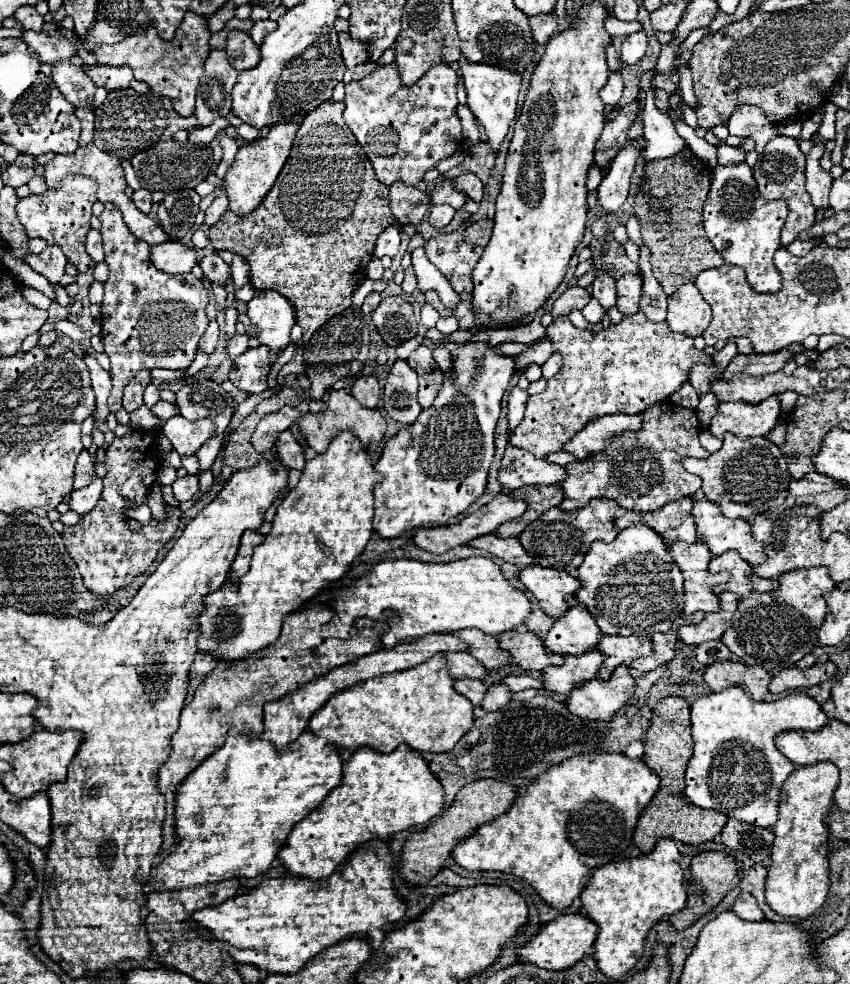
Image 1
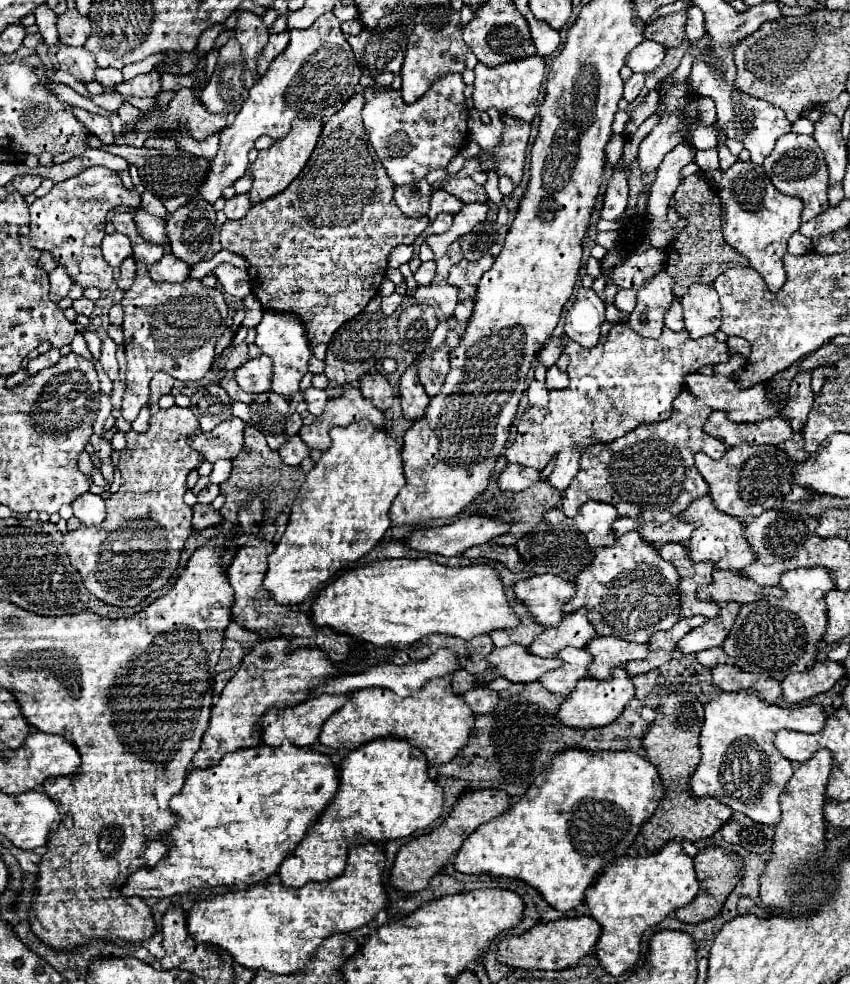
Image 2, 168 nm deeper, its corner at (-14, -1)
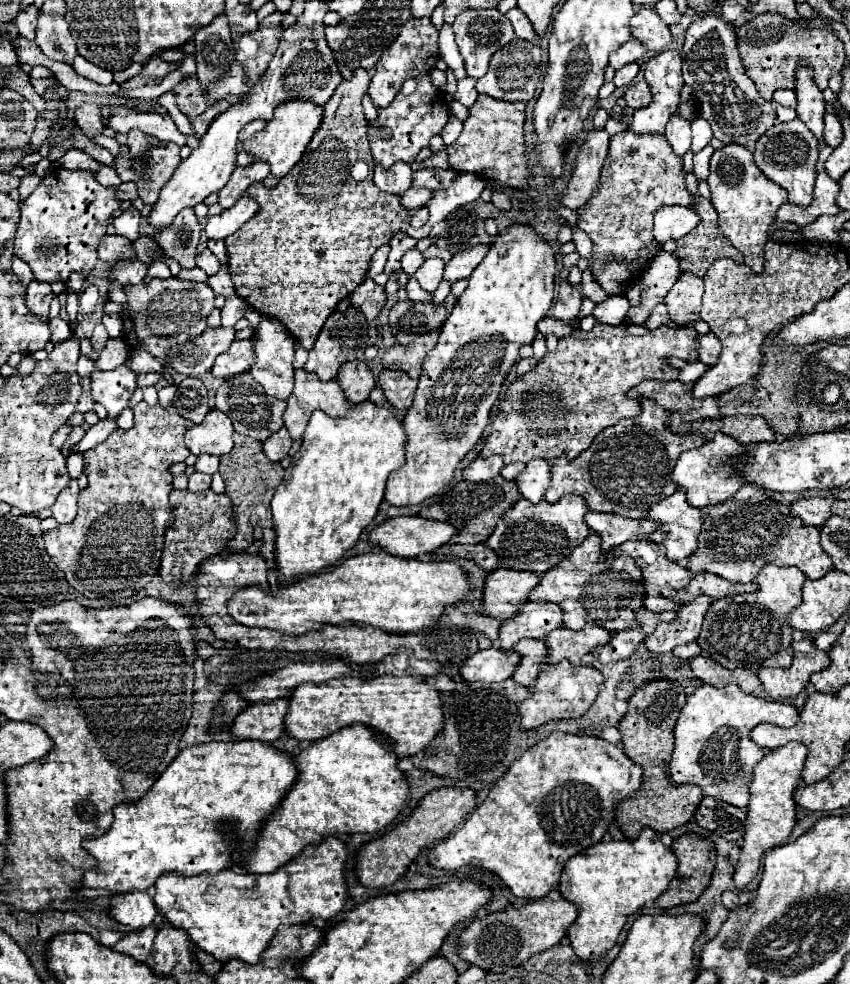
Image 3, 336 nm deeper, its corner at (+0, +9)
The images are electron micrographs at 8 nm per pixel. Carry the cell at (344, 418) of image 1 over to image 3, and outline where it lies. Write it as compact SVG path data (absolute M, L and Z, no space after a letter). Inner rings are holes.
M295 370L295 388L287 400L283 422L291 438L299 440L309 424L313 410L323 410L325 414L339 418L345 416L351 408L353 404L347 400L337 380L321 382L313 372Z

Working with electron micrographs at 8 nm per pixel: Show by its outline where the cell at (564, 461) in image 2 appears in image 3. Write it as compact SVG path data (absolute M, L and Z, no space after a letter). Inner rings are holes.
M539 458L539 460L533 460L527 464L527 470L523 474L519 474L517 478L517 484L521 488L521 496L527 498L529 502L537 504L547 488L549 488L549 480L551 480L551 462L545 460L545 458Z

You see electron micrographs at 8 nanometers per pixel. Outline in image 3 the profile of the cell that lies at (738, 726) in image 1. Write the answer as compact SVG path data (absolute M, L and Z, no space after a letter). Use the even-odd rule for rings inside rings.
M737 684L725 688L701 686L683 706L675 726L675 752L669 772L677 784L697 784L705 796L723 800L737 808L749 806L749 786L753 768L765 756L765 750L751 740L751 730L761 722L790 728L797 724L799 710L793 704L773 702L741 692Z

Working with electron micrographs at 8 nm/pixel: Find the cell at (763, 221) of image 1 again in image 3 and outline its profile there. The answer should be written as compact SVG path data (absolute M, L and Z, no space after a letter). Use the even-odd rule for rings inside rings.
M723 146L711 156L711 174L707 178L711 188L711 204L719 214L719 228L723 236L743 254L745 264L753 272L763 272L763 248L769 240L769 228L775 222L777 210L787 202L787 192L773 184L755 164L753 154L745 146Z

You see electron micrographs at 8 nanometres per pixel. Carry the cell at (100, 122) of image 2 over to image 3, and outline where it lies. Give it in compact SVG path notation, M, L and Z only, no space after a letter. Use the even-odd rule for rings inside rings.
M81 104L75 110L75 122L89 138L97 138L103 132L103 120L101 110L95 104Z

